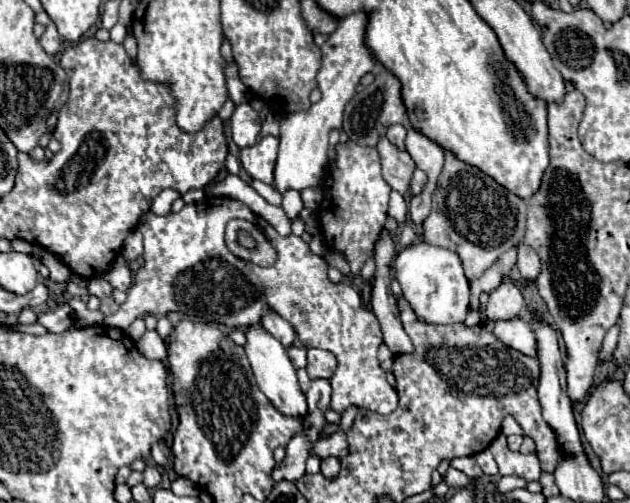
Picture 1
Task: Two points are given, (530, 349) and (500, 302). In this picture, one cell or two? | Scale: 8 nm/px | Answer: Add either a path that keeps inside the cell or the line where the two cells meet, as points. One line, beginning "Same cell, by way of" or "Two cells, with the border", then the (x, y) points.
Two cells, with the border (492, 324), (495, 324), (497, 321), (512, 320), (512, 318), (519, 317)

